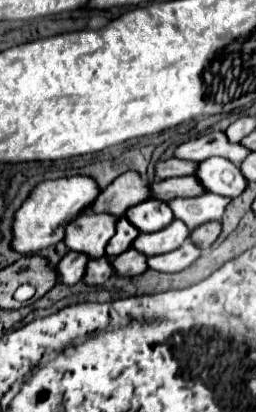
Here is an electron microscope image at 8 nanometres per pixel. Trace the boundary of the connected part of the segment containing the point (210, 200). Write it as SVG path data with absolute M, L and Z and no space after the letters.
M198 195L190 199L172 199L168 205L176 219L184 221L188 229L194 229L208 221L220 221L226 203L230 203L230 199L220 199L220 195Z

